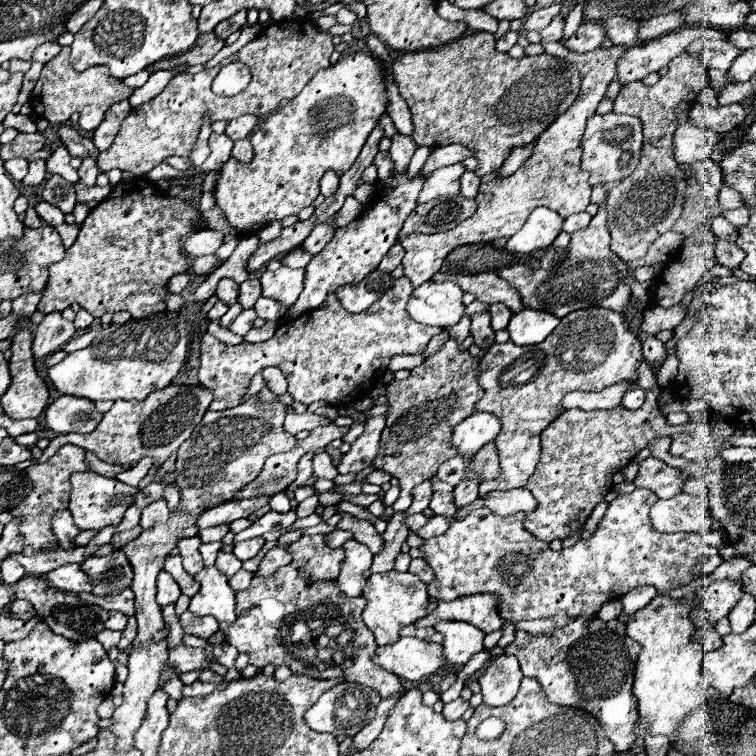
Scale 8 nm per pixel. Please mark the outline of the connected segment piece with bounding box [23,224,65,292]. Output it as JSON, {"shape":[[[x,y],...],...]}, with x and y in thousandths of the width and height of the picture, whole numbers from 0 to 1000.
{"shape":[[[57,296],[49,304],[33,302],[33,349],[44,349],[44,386],[60,384],[62,376],[62,352],[86,341],[86,328],[75,304],[65,296]]]}

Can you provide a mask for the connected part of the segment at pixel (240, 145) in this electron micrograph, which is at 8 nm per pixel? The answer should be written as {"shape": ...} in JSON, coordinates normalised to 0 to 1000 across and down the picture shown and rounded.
{"shape":[[[324,183],[324,185],[313,185],[311,193],[308,193],[306,206],[308,206],[311,212],[316,212],[316,214],[332,214],[332,212],[335,212],[335,196],[332,196],[329,183]]]}

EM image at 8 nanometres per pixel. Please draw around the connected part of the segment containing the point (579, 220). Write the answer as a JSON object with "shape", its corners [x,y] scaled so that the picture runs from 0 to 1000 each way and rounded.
{"shape":[[[775,280],[758,283],[747,290],[743,306],[751,310],[757,310],[763,304],[775,302],[782,290],[783,287],[779,286],[779,283],[776,283]]]}

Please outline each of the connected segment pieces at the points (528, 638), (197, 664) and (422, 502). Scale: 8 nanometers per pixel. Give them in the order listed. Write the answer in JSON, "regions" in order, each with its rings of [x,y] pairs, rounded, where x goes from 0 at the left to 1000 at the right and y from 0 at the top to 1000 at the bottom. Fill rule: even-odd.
{"regions":[[[[763,817],[729,841],[684,833],[681,849],[668,857],[668,865],[684,868],[692,894],[708,897],[731,931],[776,939],[792,952],[811,989],[816,995],[829,995],[845,979],[840,971],[845,939],[835,915],[845,860],[848,854],[829,844],[827,825],[819,820],[798,823],[790,817],[776,825],[776,820]]],[[[231,854],[224,860],[224,881],[234,889],[250,889],[250,886],[261,886],[261,884],[274,884],[276,876],[271,873],[269,857],[250,857],[250,854]]],[[[562,635],[560,640],[554,640],[552,646],[546,646],[546,664],[544,669],[538,672],[538,680],[552,680],[552,677],[560,677],[565,669],[567,669],[567,661],[570,661],[570,638]]]]}

